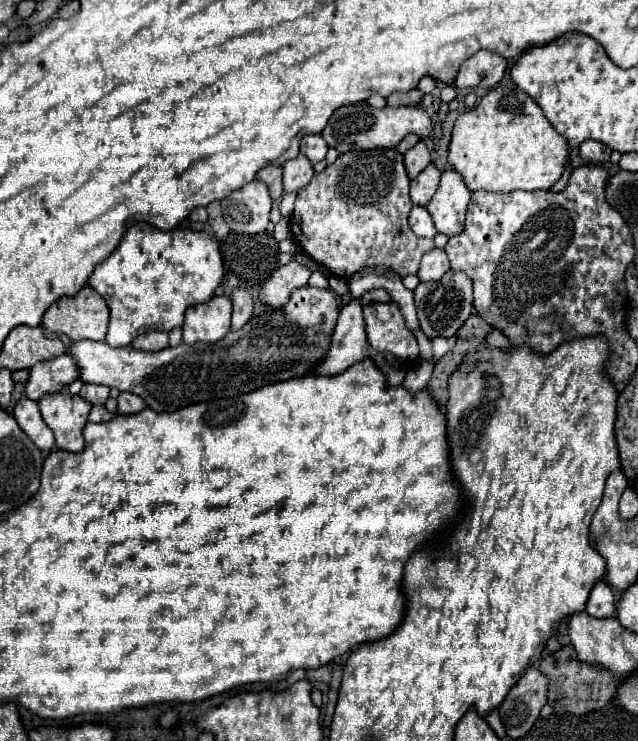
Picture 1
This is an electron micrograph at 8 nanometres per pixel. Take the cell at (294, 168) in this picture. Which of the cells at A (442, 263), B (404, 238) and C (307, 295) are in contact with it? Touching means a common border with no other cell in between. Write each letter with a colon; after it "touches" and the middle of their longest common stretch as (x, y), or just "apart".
A: apart
B: touches (306, 184)
C: apart

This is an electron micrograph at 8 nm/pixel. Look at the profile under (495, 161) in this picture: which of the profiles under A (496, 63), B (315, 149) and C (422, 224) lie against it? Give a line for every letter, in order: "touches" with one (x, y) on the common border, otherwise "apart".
A: touches (491, 88)
B: apart
C: apart

